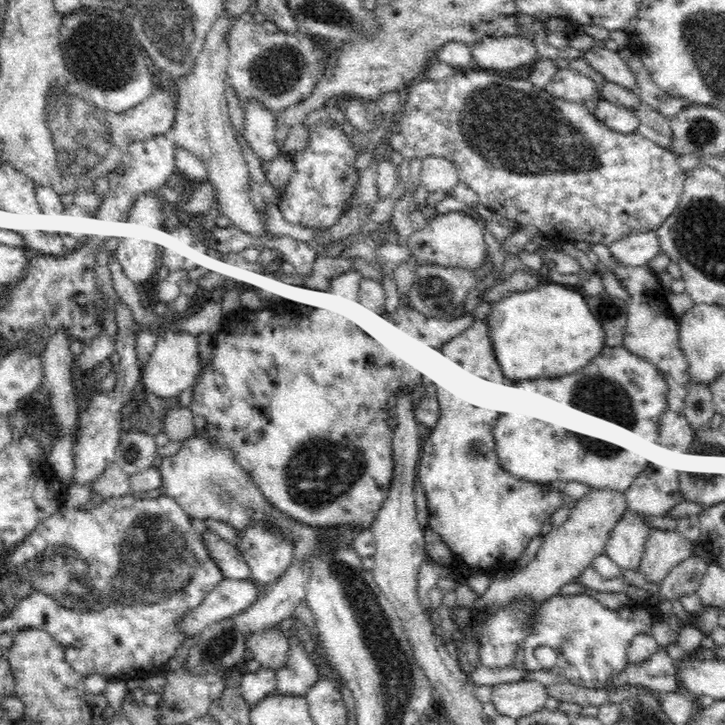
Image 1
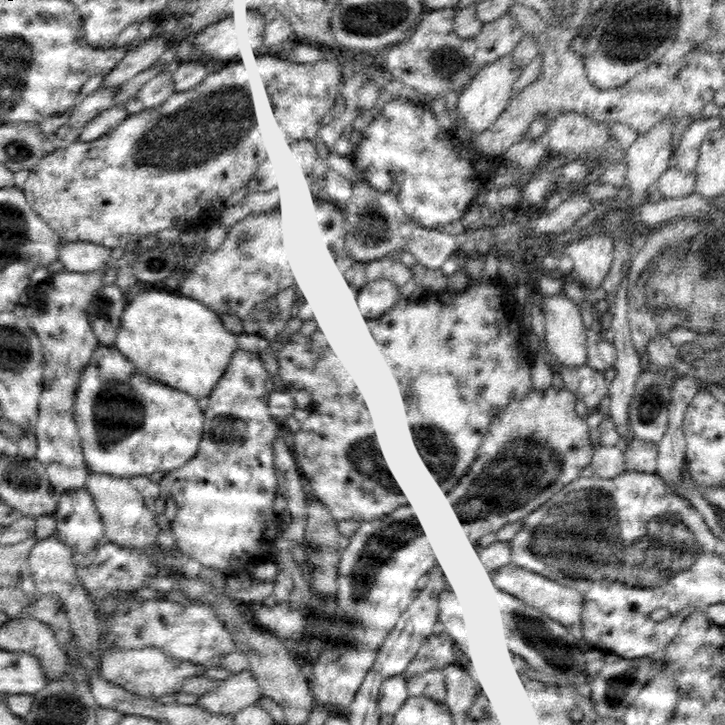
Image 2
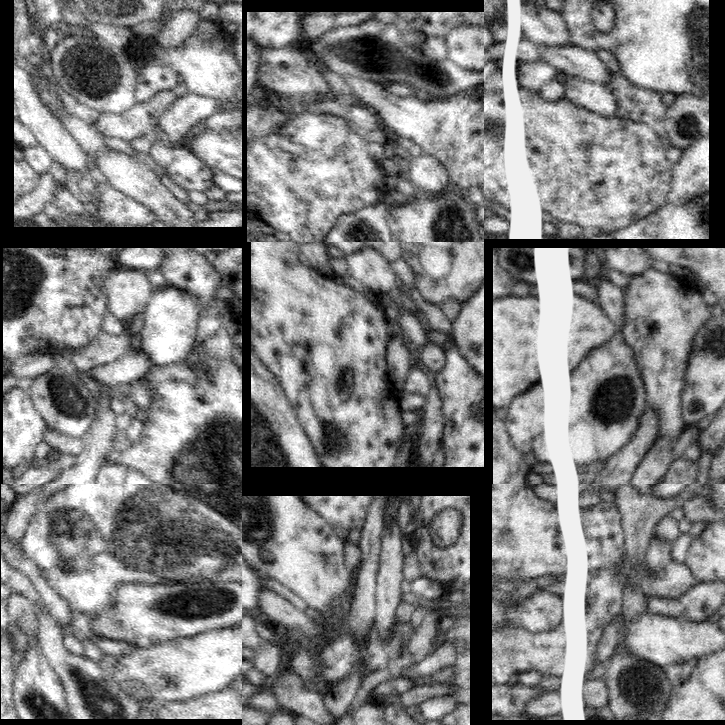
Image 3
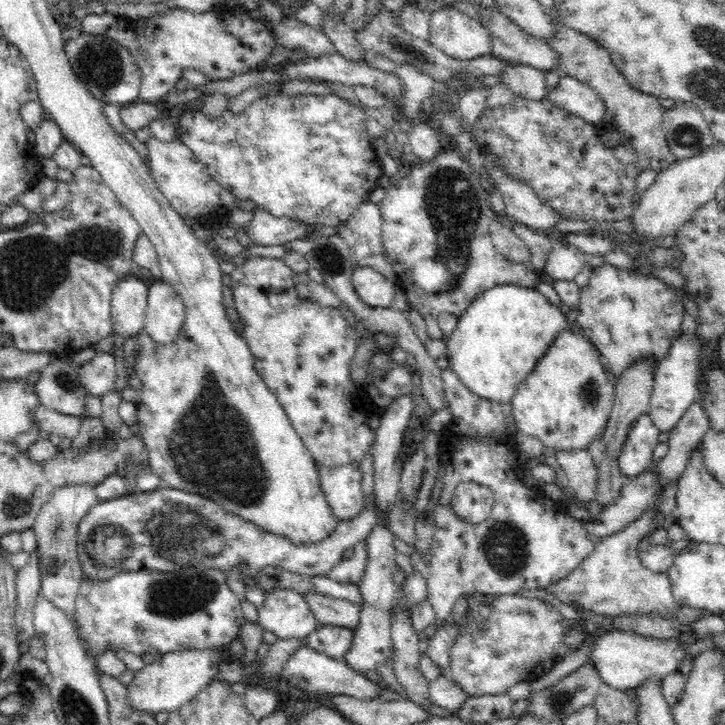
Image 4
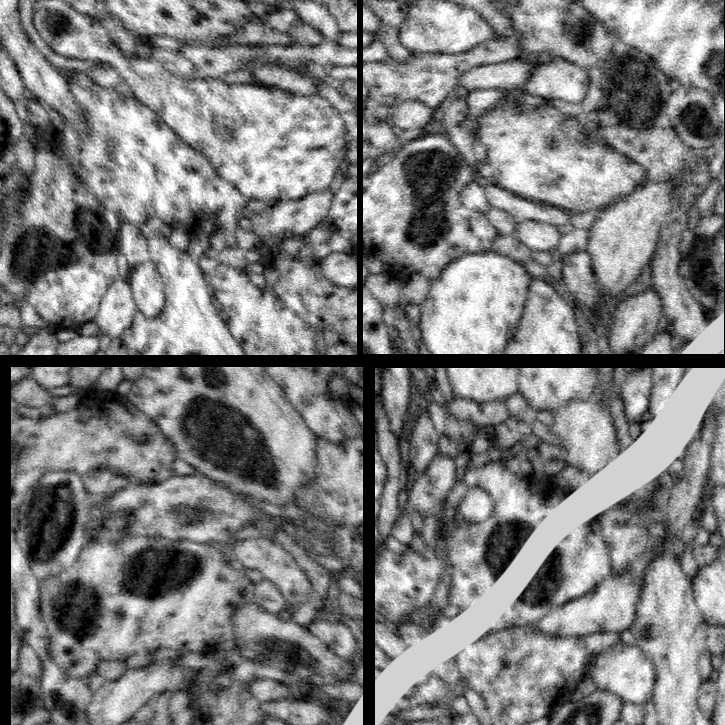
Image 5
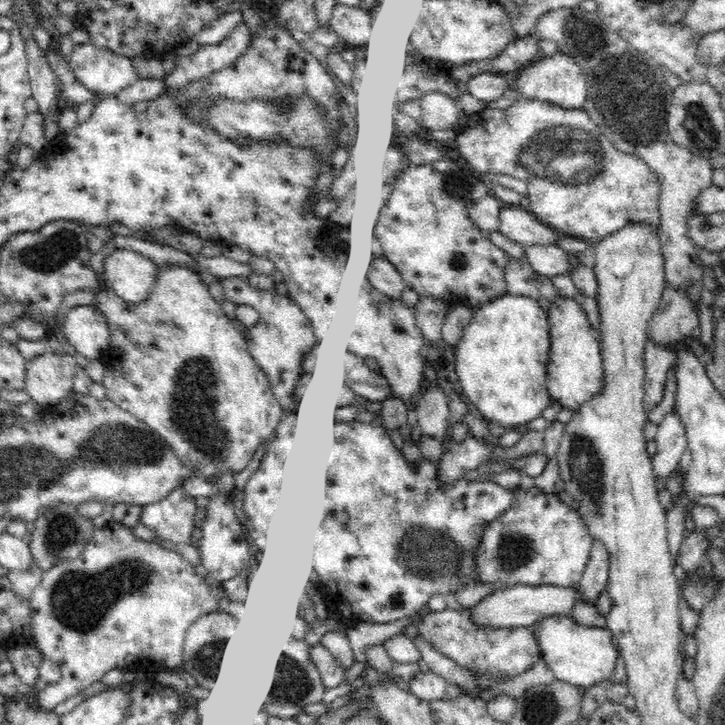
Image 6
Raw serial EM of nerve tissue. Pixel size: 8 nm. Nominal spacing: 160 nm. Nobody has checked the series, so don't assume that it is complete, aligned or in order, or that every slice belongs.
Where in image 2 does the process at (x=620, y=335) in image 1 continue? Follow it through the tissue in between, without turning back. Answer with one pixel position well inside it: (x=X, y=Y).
(x=103, y=313)

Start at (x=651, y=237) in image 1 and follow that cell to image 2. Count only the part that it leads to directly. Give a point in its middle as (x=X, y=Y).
(x=80, y=257)

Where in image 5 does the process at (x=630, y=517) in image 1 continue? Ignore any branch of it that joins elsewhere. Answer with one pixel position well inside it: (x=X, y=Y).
(x=636, y=389)

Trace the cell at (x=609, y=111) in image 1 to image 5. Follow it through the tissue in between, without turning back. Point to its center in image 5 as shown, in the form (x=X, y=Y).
(x=560, y=80)

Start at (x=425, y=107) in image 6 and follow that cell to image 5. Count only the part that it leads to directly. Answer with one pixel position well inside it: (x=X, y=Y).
(x=411, y=116)

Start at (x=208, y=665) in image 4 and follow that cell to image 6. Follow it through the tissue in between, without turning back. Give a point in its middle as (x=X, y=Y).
(x=92, y=722)

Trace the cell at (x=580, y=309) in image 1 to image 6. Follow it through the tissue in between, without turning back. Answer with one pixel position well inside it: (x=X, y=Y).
(x=502, y=366)

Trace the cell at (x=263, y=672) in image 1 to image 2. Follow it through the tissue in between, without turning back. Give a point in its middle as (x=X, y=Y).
(x=459, y=690)

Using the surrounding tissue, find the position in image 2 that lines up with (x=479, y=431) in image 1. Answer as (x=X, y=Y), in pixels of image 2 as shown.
(x=221, y=421)

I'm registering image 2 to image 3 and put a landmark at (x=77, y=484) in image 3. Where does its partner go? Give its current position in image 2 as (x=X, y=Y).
(x=645, y=488)

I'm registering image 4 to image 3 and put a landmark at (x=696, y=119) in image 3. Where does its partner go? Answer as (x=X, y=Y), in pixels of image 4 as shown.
(x=692, y=131)

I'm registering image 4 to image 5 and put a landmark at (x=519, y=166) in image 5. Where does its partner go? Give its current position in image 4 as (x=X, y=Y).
(x=527, y=185)

